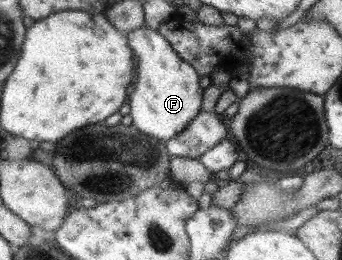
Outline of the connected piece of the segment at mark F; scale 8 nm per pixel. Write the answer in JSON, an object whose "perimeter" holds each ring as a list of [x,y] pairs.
{"perimeter":[[[145,22],[137,31],[125,34],[129,48],[133,52],[134,67],[137,72],[135,89],[129,98],[132,125],[141,133],[157,141],[166,142],[185,128],[201,112],[204,90],[199,85],[200,74],[173,51],[169,41],[158,31],[151,30]]]}

